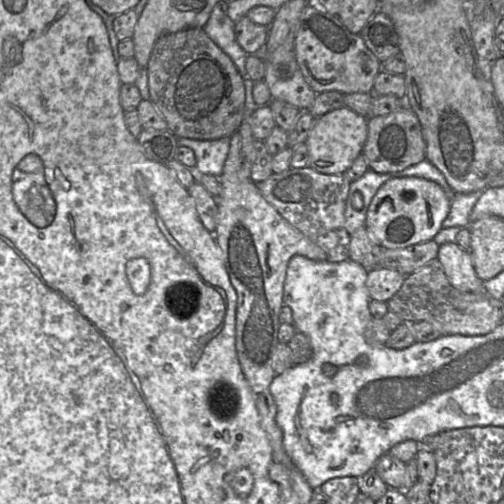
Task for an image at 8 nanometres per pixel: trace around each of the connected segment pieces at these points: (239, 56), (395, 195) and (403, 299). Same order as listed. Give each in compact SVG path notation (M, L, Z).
M215 5L207 23L202 28L208 37L219 46L233 61L241 77L248 78L245 64L248 54L235 38L234 22L227 16L220 5Z
M414 176L392 178L373 197L367 209L365 227L383 249L405 248L432 240L442 229L450 205L450 198L436 182Z
M437 258L407 275L399 291L387 301L389 310L398 314L404 322L427 321L442 335L486 335L494 331L500 324L499 303L485 293L455 288Z

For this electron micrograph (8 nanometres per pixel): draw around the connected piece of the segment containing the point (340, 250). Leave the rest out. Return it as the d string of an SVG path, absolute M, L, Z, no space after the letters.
M309 166L290 167L256 183L264 199L293 227L318 245L325 252L326 261L334 263L349 259L351 234L345 228L344 212L350 184L345 173L322 174Z

